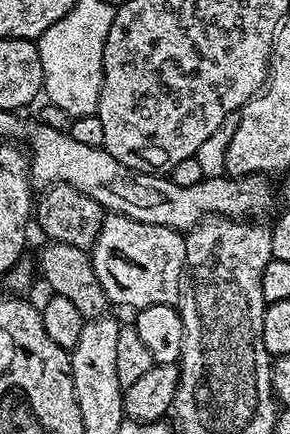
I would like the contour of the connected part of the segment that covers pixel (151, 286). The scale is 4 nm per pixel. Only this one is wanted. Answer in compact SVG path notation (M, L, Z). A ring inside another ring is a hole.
M106 215L99 236L95 238L91 249L91 259L95 278L107 294L110 305L122 304L125 308L136 310L160 304L176 305L181 299L181 281L185 271L185 236L178 229L139 222L135 218Z

